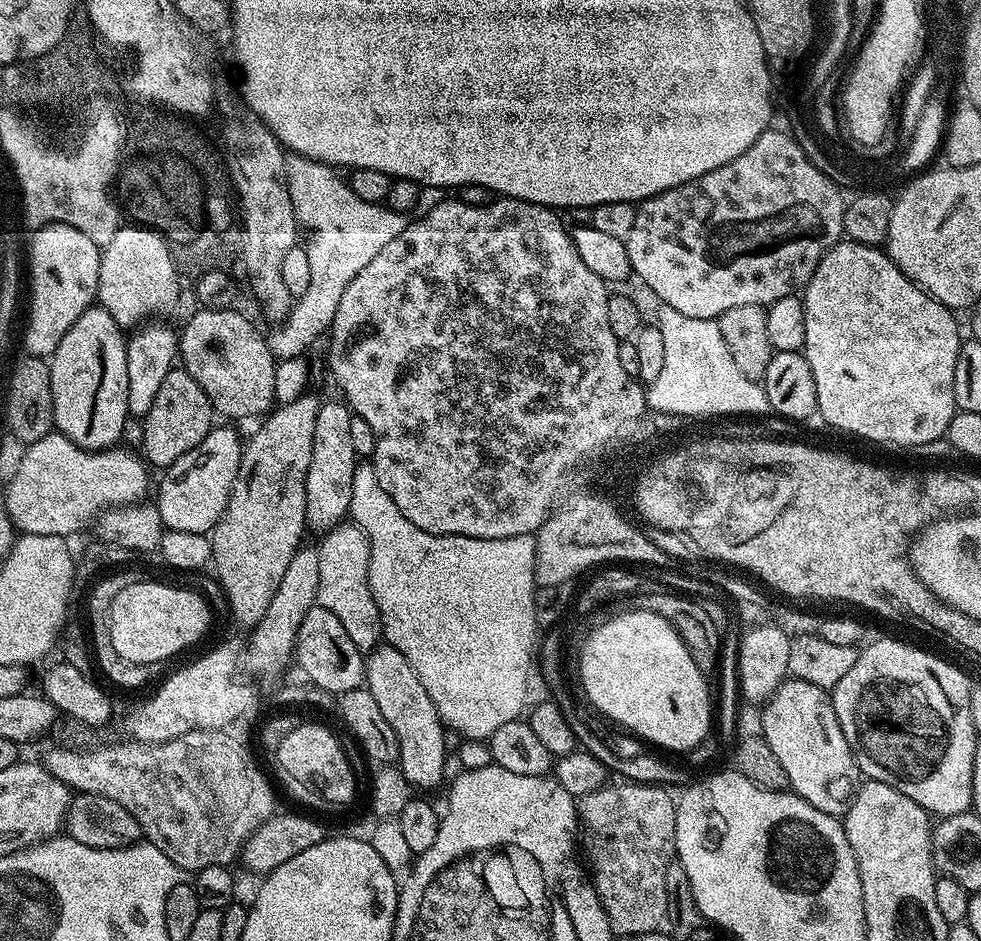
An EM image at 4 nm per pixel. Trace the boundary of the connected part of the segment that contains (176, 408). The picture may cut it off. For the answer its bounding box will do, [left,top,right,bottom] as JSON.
[142,366,214,469]

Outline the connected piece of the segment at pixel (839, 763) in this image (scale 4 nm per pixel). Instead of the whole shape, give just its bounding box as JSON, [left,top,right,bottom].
[759,678,862,817]

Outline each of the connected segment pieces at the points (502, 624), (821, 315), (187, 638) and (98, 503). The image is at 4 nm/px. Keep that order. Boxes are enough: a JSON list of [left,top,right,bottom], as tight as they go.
[[348,467,538,741],[802,242,962,450],[110,578,208,666],[2,430,148,538]]

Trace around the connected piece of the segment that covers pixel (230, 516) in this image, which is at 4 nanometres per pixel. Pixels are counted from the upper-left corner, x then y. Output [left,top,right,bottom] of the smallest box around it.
[210,394,321,630]

